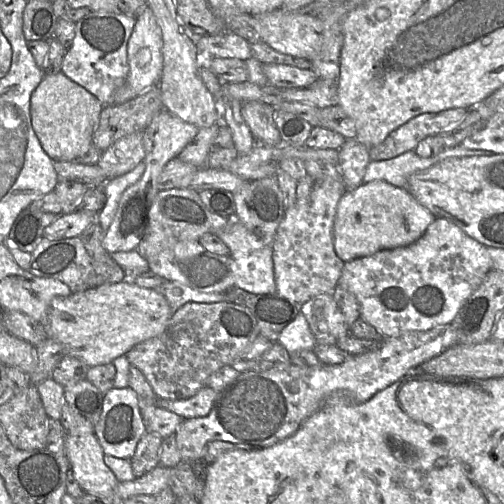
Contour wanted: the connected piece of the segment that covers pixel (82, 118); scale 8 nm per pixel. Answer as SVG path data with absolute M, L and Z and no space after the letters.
M62 72L44 75L31 96L31 121L42 148L55 162L73 161L92 145L104 105Z

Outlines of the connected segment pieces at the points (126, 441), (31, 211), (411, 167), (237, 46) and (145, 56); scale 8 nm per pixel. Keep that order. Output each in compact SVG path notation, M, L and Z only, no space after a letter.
M113 387L104 396L103 409L94 433L105 455L130 460L140 439L147 433L140 411L138 396L130 387Z
M27 208L27 209L23 210L19 214L17 219L15 220L15 222L9 232L9 235L6 238L4 238L4 244L5 244L6 239L10 239L18 246L19 249L32 253L34 251L34 249L36 248L36 246L39 244L39 242L44 237L46 227L51 225L57 218L58 218L58 214L43 212L43 211L37 210L35 208Z
M415 150L386 160L371 161L366 167L363 184L384 180L407 189L408 179L412 174L425 170L438 161L438 157L420 157Z
M233 32L195 39L199 54L206 58L237 58L243 61L252 57L251 44Z
M146 6L136 17L137 22L128 42L127 59L129 73L124 84L112 96L112 103L118 105L128 102L146 90L158 85L163 71L161 29L149 6Z

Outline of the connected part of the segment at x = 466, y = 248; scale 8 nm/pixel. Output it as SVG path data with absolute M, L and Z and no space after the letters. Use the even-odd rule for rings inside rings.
M436 217L425 233L408 246L383 249L370 256L345 262L338 284L355 295L361 318L383 338L394 338L409 331L427 331L451 324L467 299L493 268L486 245L466 234L450 220Z

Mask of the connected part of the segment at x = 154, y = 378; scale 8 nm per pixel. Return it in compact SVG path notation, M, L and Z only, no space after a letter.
M189 302L177 309L170 318L166 330L159 336L143 341L126 354L131 365L139 369L149 381L158 398L187 399L207 387L208 378L220 368L232 363L259 337L254 314L245 306L228 302Z

